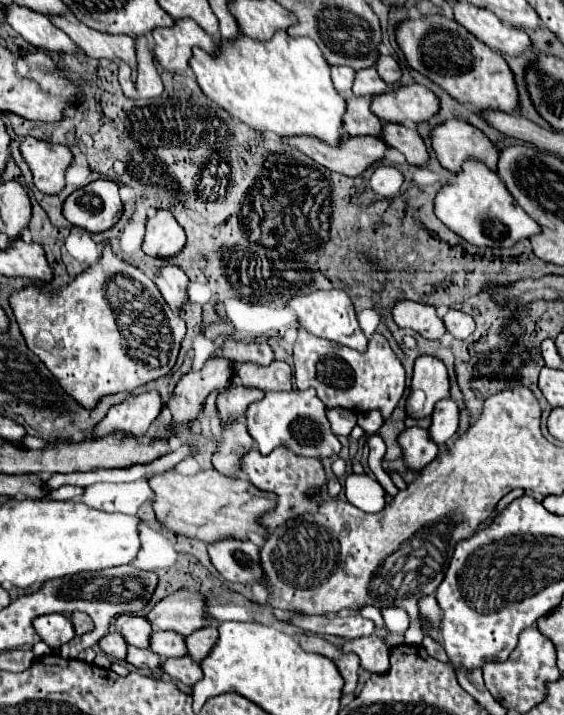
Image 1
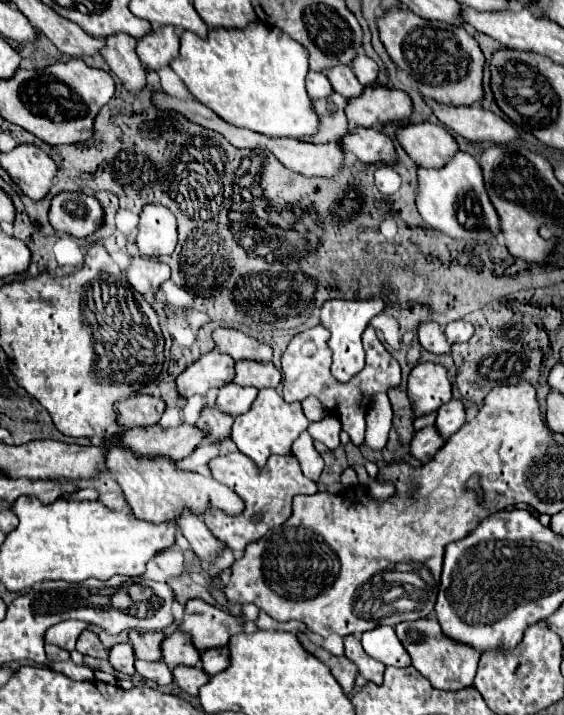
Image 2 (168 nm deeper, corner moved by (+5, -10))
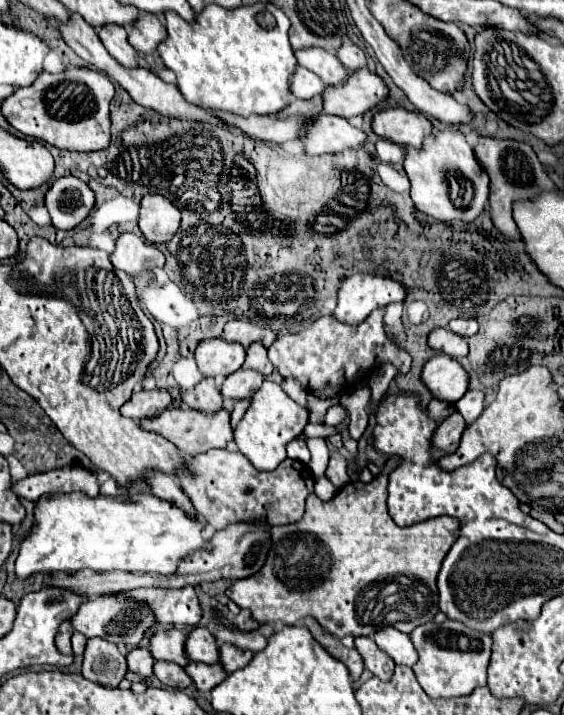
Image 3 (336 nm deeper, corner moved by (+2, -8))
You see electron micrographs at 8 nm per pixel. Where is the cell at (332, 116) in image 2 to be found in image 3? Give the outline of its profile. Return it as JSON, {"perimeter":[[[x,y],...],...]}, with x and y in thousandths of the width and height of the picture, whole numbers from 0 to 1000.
{"perimeter":[[[559,136],[551,141],[530,141],[516,138],[505,152],[480,161],[445,161],[445,164],[424,164],[399,155],[374,158],[392,166],[395,172],[427,180],[434,189],[463,197],[480,200],[505,200],[505,197],[527,197],[530,194],[530,175],[537,175],[537,164],[544,158],[566,158],[569,155],[569,136]]]}

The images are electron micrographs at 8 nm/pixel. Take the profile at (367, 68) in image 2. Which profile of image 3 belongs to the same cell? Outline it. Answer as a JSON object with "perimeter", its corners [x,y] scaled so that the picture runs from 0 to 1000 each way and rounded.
{"perimeter":[[[615,52],[608,55],[608,60],[605,60],[605,66],[598,69],[594,77],[608,88],[608,94],[615,94],[615,97],[647,94],[647,74],[629,60],[622,60]]]}

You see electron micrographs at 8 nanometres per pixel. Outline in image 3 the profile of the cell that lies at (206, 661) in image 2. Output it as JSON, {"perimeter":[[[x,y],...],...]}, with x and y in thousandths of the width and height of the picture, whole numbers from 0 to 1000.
{"perimeter":[[[395,899],[392,902],[392,930],[402,941],[413,941],[420,936],[431,936],[441,924],[449,922],[449,913],[445,910],[431,910],[410,899]]]}

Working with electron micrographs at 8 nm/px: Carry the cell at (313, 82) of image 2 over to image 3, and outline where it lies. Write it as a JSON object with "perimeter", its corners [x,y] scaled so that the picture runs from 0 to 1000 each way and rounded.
{"perimeter":[[[527,94],[523,102],[516,105],[512,127],[527,138],[555,138],[555,136],[573,130],[573,122],[576,122],[576,116],[559,102],[551,102],[537,94]]]}

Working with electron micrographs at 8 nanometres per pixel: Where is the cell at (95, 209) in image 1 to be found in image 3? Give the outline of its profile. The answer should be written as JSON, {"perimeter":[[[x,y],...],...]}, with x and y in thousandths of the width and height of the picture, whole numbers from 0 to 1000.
{"perimeter":[[[129,245],[98,250],[80,270],[80,290],[87,292],[98,320],[122,323],[137,317],[165,292],[168,273],[158,259]]]}

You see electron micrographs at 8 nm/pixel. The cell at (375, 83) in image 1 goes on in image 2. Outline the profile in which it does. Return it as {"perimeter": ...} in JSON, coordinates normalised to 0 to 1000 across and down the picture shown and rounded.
{"perimeter":[[[592,94],[589,99],[578,99],[578,105],[582,105],[582,110],[589,110],[592,127],[610,133],[613,138],[628,138],[645,130],[645,119],[631,110],[631,105],[621,94]]]}

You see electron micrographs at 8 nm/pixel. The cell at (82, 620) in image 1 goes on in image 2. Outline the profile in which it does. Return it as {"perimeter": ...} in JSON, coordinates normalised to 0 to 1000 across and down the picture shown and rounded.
{"perimeter":[[[160,880],[145,883],[138,897],[135,897],[135,908],[145,913],[145,916],[163,916],[163,919],[181,919],[184,916],[184,902],[177,899],[174,888]]]}

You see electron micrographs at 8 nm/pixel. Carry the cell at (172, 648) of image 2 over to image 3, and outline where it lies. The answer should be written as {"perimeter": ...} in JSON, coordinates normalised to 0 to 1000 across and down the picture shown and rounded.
{"perimeter":[[[346,877],[332,891],[332,919],[339,919],[339,924],[385,927],[388,905],[381,888],[363,877]]]}

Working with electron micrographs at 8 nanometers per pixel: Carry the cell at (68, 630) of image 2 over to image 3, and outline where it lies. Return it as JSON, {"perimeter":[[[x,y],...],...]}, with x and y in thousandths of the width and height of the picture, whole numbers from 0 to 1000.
{"perimeter":[[[186,829],[186,832],[172,832],[154,838],[151,843],[144,843],[137,860],[126,866],[133,883],[154,888],[154,891],[176,891],[197,899],[222,899],[232,905],[243,905],[254,894],[254,888],[261,885],[261,880],[268,880],[278,866],[271,860],[271,855],[261,849],[261,843],[232,838],[232,835],[211,835],[207,829]]]}

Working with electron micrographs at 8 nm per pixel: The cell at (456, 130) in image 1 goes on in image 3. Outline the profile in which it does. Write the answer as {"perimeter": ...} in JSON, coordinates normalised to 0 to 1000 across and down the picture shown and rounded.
{"perimeter":[[[690,150],[665,158],[658,166],[658,180],[679,194],[736,206],[743,206],[750,192],[764,189],[768,183],[761,166],[750,158],[722,155],[715,150]]]}

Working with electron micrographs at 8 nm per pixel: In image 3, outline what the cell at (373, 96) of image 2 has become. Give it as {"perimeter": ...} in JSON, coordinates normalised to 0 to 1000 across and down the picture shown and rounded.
{"perimeter":[[[654,97],[619,99],[615,113],[583,119],[573,127],[573,155],[601,164],[644,161],[686,136],[686,122]]]}

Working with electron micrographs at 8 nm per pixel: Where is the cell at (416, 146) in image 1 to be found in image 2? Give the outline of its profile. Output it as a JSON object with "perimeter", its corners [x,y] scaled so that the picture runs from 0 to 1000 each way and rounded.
{"perimeter":[[[628,178],[606,197],[613,211],[628,214],[645,228],[684,228],[699,231],[706,225],[702,206],[688,189],[670,180]]]}

